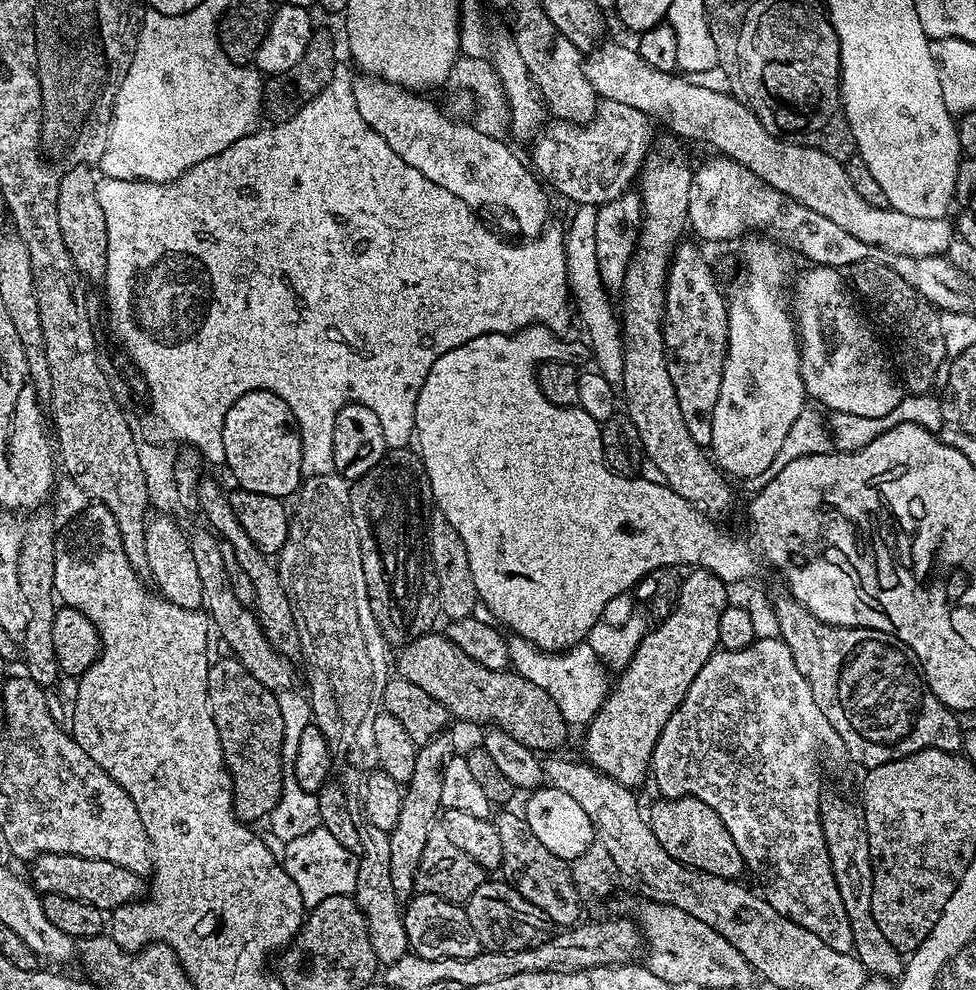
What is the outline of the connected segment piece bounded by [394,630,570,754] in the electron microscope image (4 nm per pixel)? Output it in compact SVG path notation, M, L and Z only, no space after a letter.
M436 630L430 631L425 636L420 636L417 640L409 640L403 645L397 651L400 653L397 656L395 653L394 656L395 675L406 682L414 682L414 686L422 686L422 690L426 690L430 698L446 706L449 717L456 719L457 716L458 719L469 720L472 724L500 728L506 734L510 734L510 738L518 738L522 746L531 748L537 754L552 752L567 742L570 726L562 718L562 710L558 710L552 699L542 690L538 690L538 686L534 686L532 682L526 682L526 678L522 678L514 671L486 670L486 666L478 666L478 662L462 654L462 650L458 650L458 646L454 646L454 642L450 642L447 635L440 633L439 636L438 633L439 631Z

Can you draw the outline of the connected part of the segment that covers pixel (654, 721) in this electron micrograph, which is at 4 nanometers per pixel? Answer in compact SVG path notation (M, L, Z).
M696 566L680 582L678 602L656 629L645 631L634 658L615 677L607 698L584 732L583 759L619 784L635 789L650 772L652 751L666 722L686 698L698 670L717 651L720 643L718 622L730 606L729 585L714 573Z

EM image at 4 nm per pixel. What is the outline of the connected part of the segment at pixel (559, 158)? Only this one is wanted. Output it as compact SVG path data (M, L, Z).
M600 100L592 119L586 124L574 124L566 120L556 120L550 124L535 137L537 140L532 148L530 164L536 175L553 193L561 192L566 199L573 200L573 205L576 206L582 204L599 206L606 202L614 202L614 198L625 195L631 189L628 187L631 184L633 187L637 183L644 160L654 147L654 135L652 136L654 124L650 117L642 110L634 110L634 106L626 106L613 100Z

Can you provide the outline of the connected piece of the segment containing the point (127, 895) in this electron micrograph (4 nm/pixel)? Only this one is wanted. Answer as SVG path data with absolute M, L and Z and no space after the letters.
M42 854L31 861L30 883L37 892L62 894L66 898L78 898L78 902L90 902L101 910L121 908L143 897L146 880L141 873L126 870L126 866L114 866L114 862L102 862L98 858L78 858L74 854Z

